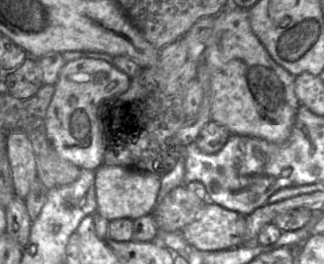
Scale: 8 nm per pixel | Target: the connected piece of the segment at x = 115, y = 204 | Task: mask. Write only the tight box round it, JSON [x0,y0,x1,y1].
[95,165,162,221]

